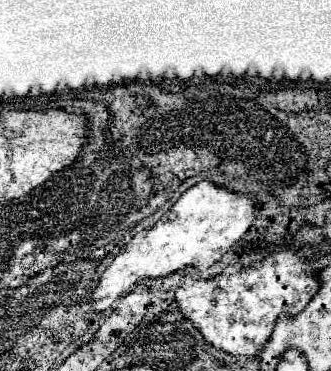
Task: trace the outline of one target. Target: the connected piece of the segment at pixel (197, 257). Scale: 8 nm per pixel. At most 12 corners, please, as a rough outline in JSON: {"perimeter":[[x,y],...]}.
{"perimeter":[[195,184],[135,234],[91,292],[103,312],[145,278],[207,270],[249,230],[253,198]]}

